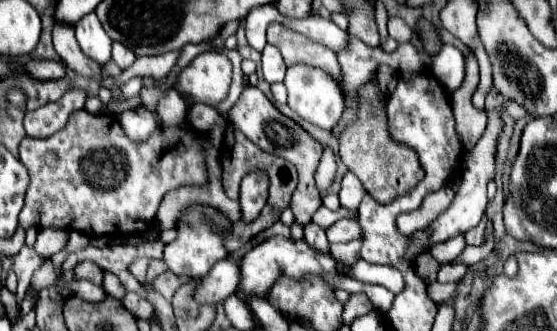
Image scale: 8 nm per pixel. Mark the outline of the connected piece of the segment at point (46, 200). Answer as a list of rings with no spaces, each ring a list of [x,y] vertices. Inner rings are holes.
[[[85,109],[73,111],[67,119],[67,125],[47,139],[25,137],[19,145],[21,163],[29,171],[29,189],[25,197],[25,207],[19,213],[19,225],[39,227],[43,221],[43,213],[55,213],[59,223],[67,223],[71,231],[79,231],[91,237],[127,237],[127,235],[143,235],[155,227],[155,215],[165,193],[183,187],[183,185],[205,185],[207,163],[205,163],[205,147],[199,133],[189,125],[189,119],[183,119],[175,127],[159,127],[147,141],[135,143],[131,141],[121,123],[111,117],[97,117],[87,113]]]

